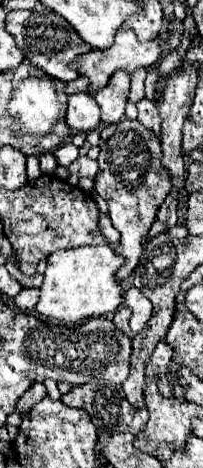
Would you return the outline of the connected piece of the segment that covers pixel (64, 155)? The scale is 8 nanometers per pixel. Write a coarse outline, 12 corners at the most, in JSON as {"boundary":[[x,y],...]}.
{"boundary":[[72,141],[56,149],[58,165],[68,167],[80,155],[80,149]]}

